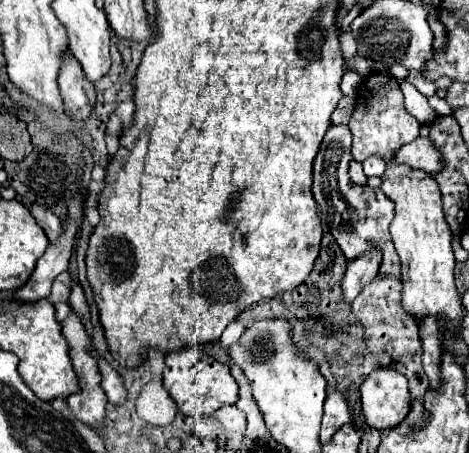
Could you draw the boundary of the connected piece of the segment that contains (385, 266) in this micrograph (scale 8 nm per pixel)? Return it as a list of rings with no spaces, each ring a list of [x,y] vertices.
[[[333,124],[321,140],[319,154],[313,162],[313,196],[319,218],[327,218],[329,232],[337,236],[337,244],[347,260],[355,260],[367,250],[379,250],[383,254],[379,274],[397,278],[401,276],[401,262],[389,234],[389,226],[395,216],[395,204],[381,192],[381,188],[353,184],[347,174],[347,162],[351,162],[351,132],[347,126]]]

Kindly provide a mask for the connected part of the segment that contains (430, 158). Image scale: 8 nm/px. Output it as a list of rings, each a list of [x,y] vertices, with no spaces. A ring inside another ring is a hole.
[[[415,138],[413,142],[401,146],[393,154],[393,162],[397,164],[407,164],[409,168],[419,168],[419,170],[441,170],[441,154],[433,146],[429,146],[427,138]]]

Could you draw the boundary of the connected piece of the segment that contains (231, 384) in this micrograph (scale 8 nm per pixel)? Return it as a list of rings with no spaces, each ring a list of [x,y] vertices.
[[[189,346],[167,354],[163,370],[163,386],[175,400],[179,412],[193,418],[213,416],[223,404],[235,404],[239,398],[237,382],[233,380],[229,366],[223,366],[215,358],[209,358],[203,346]]]

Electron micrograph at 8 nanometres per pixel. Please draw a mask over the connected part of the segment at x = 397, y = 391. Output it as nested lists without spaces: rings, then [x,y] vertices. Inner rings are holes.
[[[391,368],[373,370],[361,384],[365,422],[375,430],[399,426],[411,410],[407,378]]]

